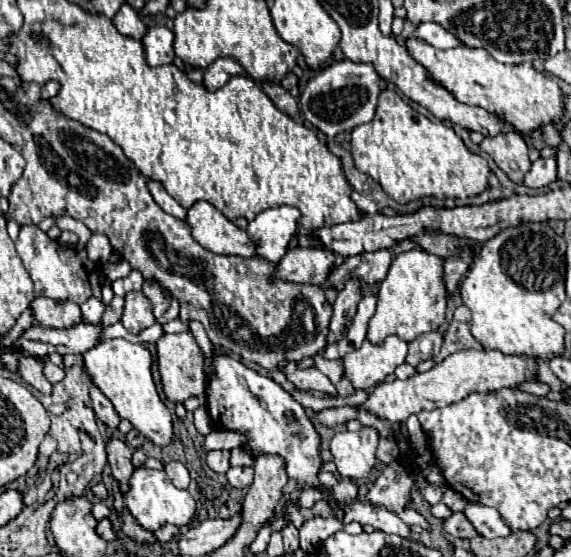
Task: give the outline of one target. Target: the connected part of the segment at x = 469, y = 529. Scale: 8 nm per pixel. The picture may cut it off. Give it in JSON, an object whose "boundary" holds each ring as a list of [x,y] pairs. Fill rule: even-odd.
{"boundary":[[[455,512],[451,518],[447,518],[443,522],[443,530],[451,536],[457,538],[473,538],[477,536],[477,530],[473,528],[473,524],[467,520],[467,516],[463,512]]]}

